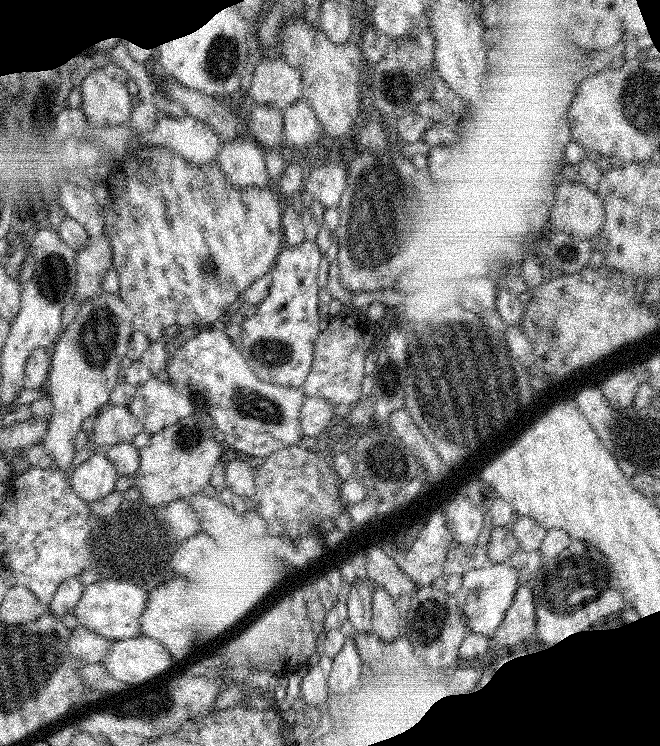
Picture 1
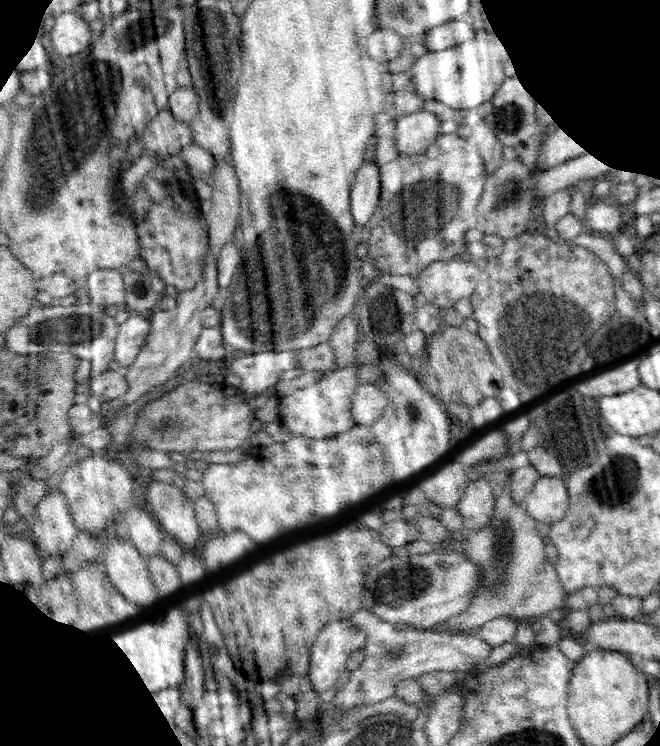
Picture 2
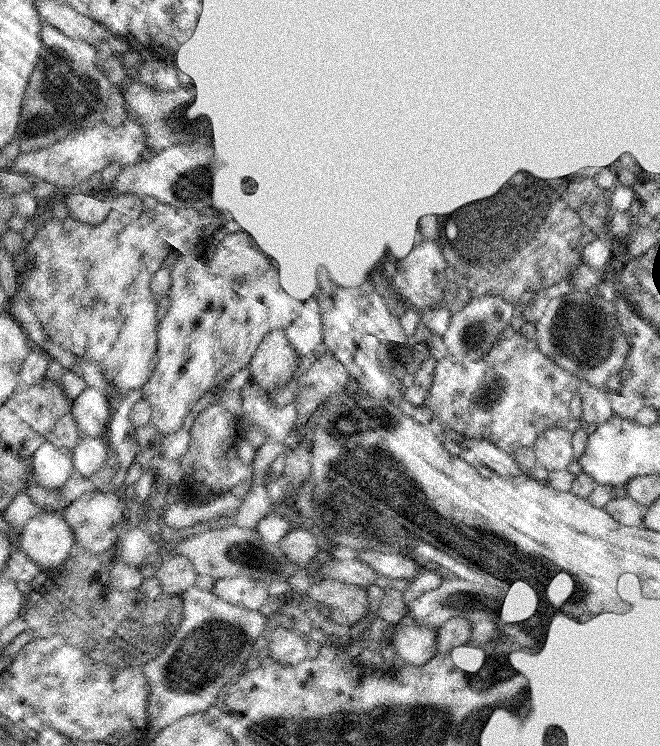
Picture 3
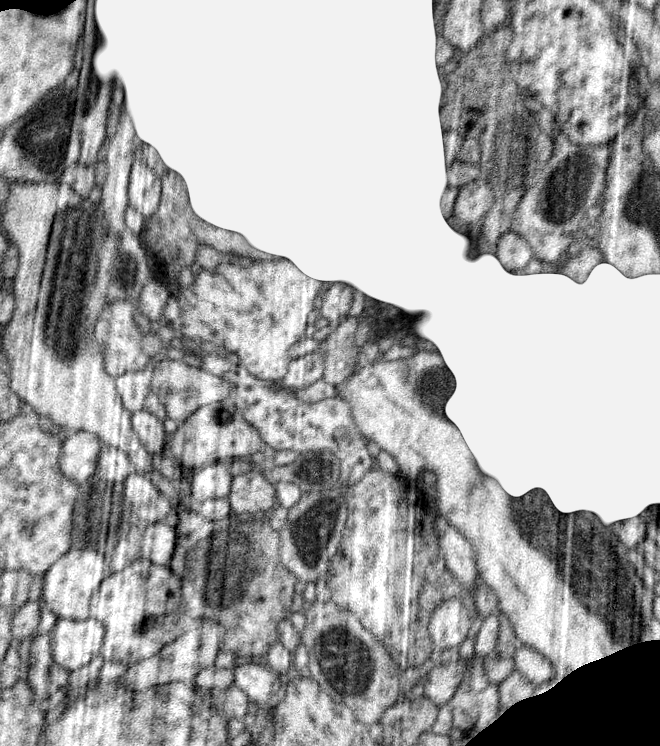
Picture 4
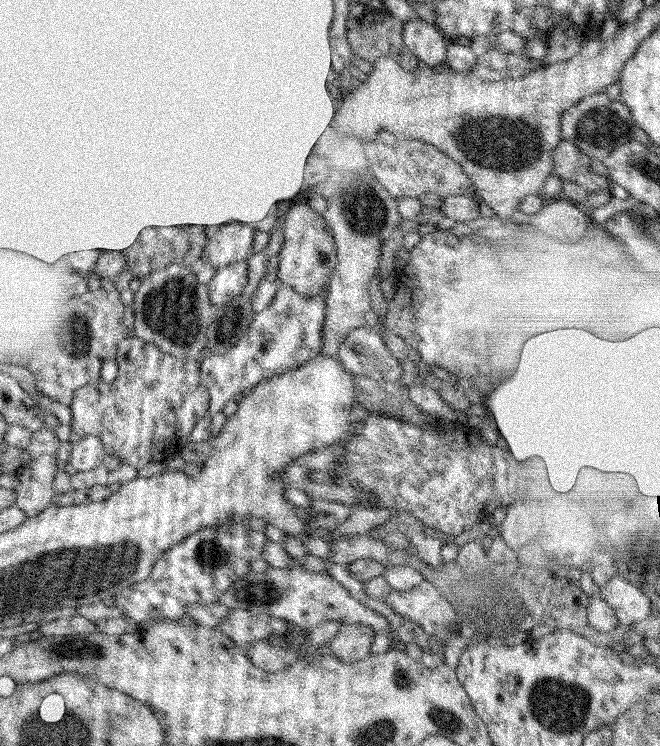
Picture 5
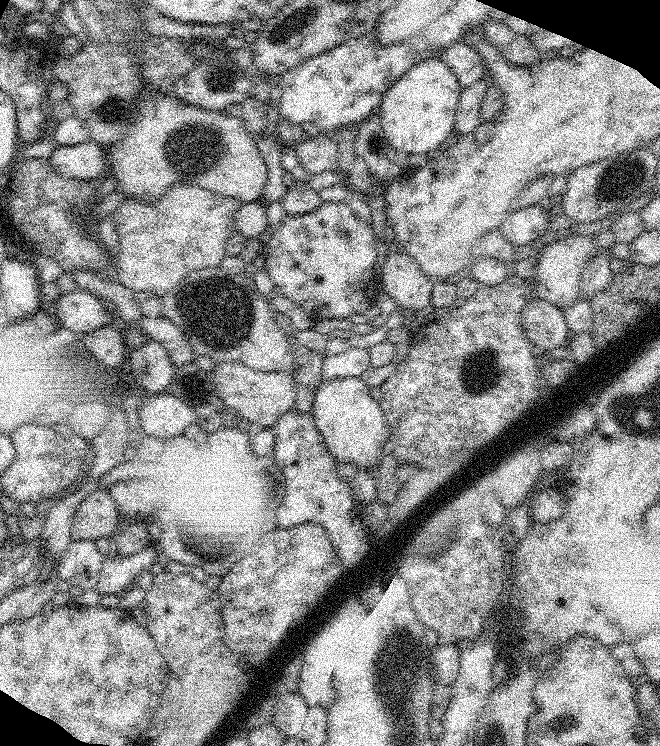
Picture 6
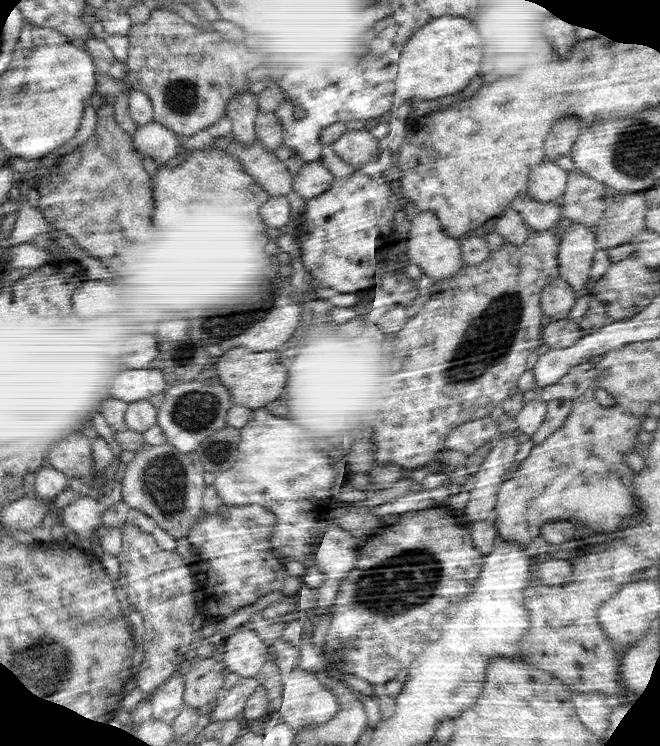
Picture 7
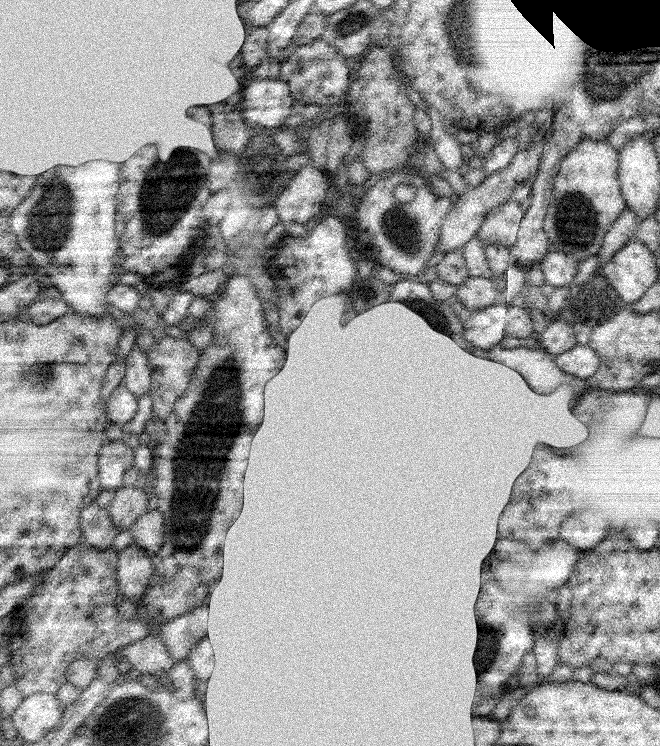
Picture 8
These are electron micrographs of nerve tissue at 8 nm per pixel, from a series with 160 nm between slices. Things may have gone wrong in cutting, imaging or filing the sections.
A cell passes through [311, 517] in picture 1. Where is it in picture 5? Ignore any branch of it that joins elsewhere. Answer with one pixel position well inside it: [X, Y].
[229, 244]

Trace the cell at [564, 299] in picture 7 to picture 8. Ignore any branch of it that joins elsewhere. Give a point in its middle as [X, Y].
[148, 532]

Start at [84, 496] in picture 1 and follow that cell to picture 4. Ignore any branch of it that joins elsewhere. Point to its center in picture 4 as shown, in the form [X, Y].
[78, 458]

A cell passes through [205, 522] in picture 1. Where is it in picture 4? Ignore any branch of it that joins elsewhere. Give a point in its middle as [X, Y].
[65, 259]

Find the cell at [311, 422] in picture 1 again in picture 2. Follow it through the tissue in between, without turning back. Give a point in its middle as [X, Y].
[368, 403]

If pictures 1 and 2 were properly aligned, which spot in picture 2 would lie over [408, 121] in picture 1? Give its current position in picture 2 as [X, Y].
[79, 433]

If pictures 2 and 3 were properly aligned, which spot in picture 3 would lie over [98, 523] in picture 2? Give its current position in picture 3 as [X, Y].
[56, 496]

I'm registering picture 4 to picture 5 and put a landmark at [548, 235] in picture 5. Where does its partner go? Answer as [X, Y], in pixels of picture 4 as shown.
[161, 210]

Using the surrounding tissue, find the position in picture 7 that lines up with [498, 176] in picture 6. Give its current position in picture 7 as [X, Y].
[525, 130]

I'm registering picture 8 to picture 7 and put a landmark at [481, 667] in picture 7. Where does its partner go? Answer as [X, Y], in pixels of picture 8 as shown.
[63, 180]

